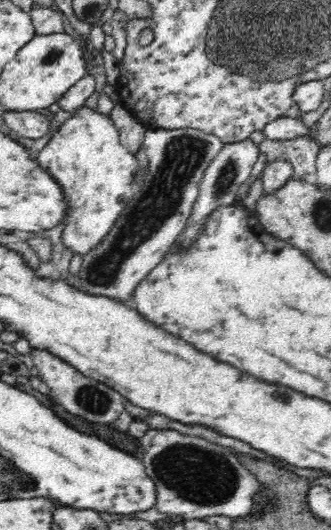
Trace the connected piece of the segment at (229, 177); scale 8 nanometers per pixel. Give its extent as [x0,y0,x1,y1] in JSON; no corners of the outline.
[167,140,260,256]

